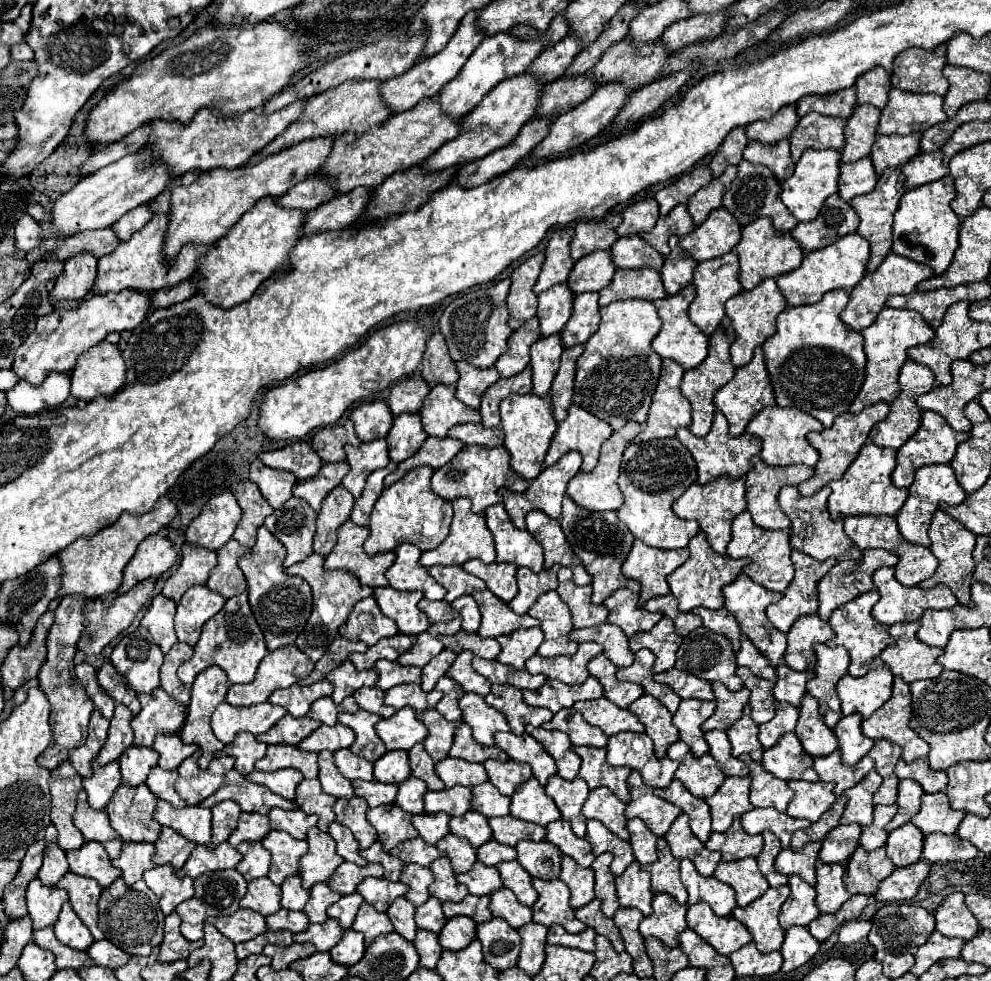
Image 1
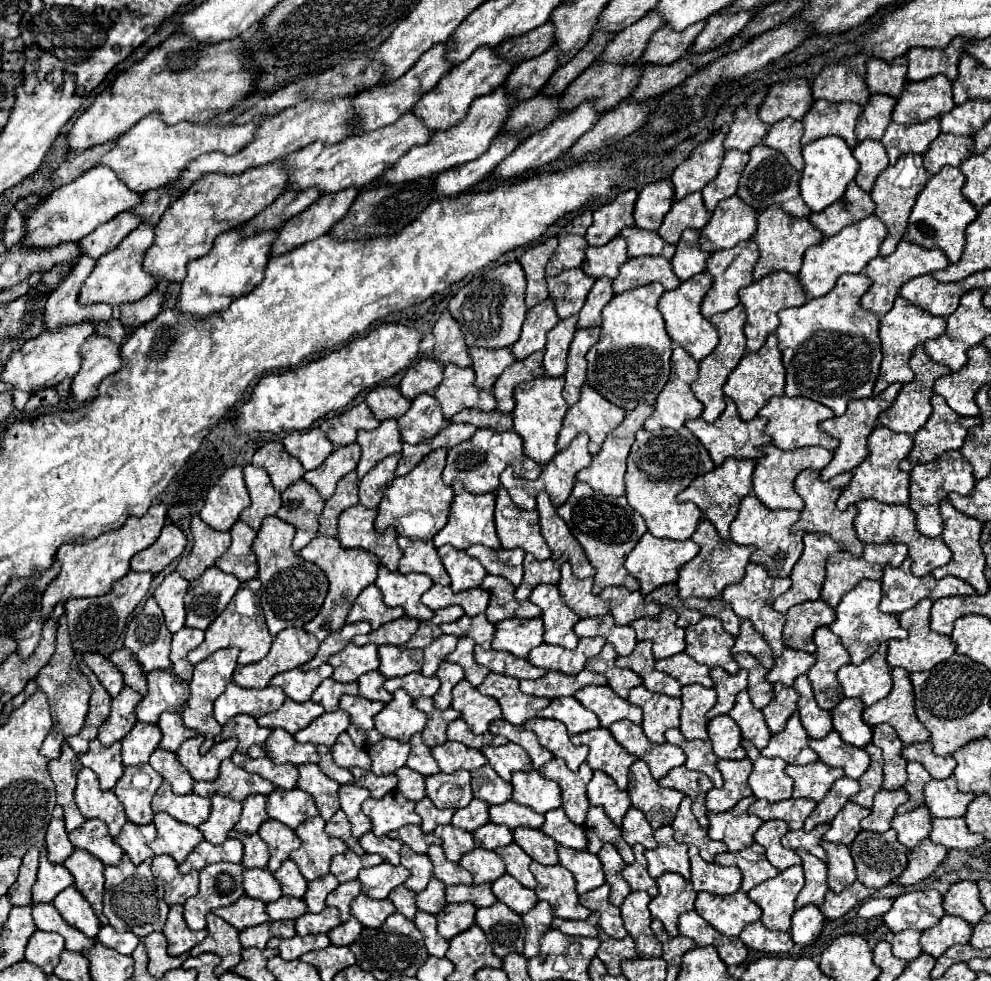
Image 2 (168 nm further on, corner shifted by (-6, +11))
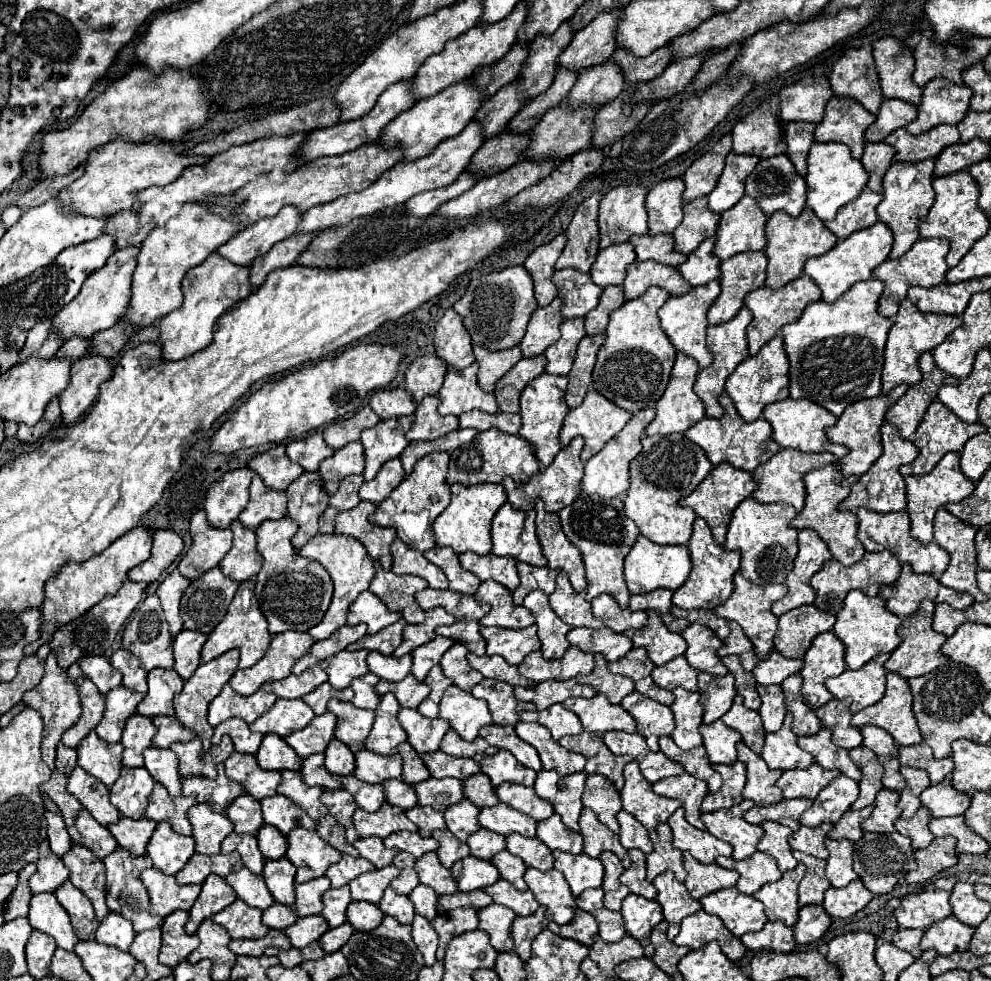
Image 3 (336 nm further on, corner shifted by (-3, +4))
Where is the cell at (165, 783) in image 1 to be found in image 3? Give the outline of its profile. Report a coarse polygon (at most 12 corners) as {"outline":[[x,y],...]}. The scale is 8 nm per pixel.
{"outline":[[145,749],[145,769],[179,795],[181,777],[171,749]]}

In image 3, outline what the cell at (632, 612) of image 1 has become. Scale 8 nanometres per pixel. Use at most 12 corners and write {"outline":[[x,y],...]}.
{"outline":[[611,595],[593,599],[593,615],[615,633],[647,623],[643,611],[621,611]]}

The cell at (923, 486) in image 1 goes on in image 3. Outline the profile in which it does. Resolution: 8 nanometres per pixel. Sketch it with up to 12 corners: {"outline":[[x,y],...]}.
{"outline":[[947,453],[931,473],[905,477],[911,535],[933,541],[939,507],[975,491]]}

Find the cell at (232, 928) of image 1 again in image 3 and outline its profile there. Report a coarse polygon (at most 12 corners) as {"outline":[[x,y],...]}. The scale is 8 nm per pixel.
{"outline":[[239,899],[211,921],[231,939],[261,939],[261,911]]}

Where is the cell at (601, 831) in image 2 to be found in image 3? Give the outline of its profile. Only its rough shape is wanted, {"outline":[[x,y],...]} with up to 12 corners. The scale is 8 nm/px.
{"outline":[[591,809],[581,811],[583,851],[599,857],[613,851],[625,869],[631,867],[619,837],[601,825]]}

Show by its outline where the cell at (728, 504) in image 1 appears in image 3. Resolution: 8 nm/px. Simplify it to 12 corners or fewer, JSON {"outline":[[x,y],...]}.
{"outline":[[721,463],[681,505],[723,543],[733,509],[755,491],[751,473]]}

